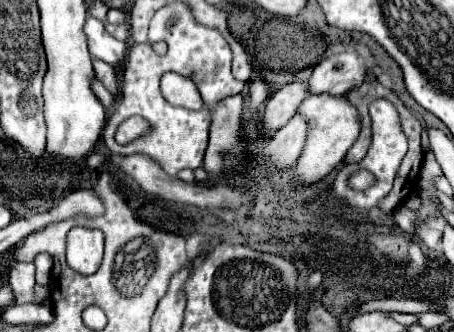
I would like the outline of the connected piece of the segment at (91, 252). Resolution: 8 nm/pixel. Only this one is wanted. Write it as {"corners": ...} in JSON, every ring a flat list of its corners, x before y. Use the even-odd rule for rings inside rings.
{"corners":[[73,228,67,236,69,266,83,275,97,271,103,258,103,232,91,228]]}

